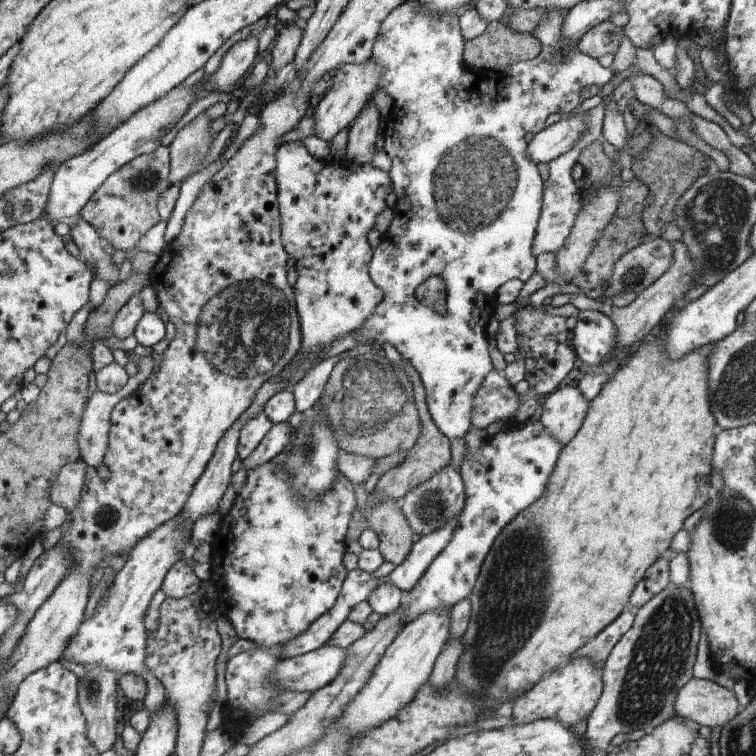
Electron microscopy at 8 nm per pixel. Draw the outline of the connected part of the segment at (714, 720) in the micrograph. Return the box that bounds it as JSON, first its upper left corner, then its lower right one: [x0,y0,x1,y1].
[674,678,739,726]

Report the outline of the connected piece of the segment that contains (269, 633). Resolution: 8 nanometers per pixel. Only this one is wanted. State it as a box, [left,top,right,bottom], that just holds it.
[217,461,357,712]

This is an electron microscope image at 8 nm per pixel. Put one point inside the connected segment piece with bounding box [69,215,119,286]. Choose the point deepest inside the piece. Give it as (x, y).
(87, 238)

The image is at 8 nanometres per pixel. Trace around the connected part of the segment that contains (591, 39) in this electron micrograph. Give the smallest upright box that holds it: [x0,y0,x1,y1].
[578,21,625,60]

